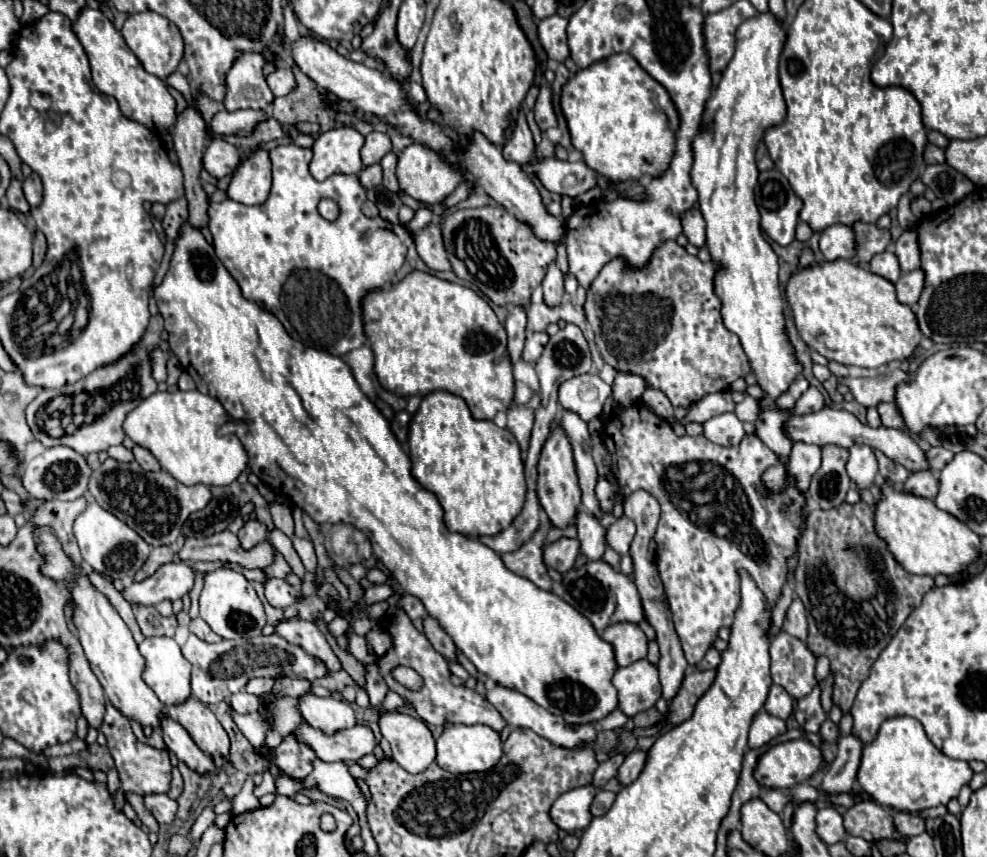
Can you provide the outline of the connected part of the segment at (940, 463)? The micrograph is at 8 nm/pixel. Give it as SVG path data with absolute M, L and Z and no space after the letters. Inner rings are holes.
M930 447L926 451L926 457L930 461L930 471L932 473L940 473L946 467L946 463L952 461L952 455L954 453L948 451L948 449L944 449L944 447Z

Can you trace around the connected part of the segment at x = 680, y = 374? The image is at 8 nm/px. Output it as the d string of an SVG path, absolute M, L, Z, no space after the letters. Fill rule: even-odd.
M664 241L654 249L644 267L630 267L624 257L608 261L586 291L584 313L594 331L594 341L602 359L616 371L640 375L648 387L656 387L668 395L672 407L692 407L710 393L730 389L736 379L752 373L748 357L740 347L740 339L728 331L720 319L720 299L712 287L716 263L702 263L676 241Z

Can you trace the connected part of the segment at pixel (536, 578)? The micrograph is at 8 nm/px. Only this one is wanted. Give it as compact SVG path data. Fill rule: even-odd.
M538 529L520 549L502 553L502 563L514 571L516 575L522 575L530 579L540 589L550 589L550 577L546 573L546 563L542 559L542 543L544 543L544 531Z

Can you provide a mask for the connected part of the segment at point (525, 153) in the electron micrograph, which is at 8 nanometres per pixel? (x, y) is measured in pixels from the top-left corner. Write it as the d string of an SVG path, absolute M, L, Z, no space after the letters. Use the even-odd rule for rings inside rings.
M524 111L518 113L510 139L502 145L502 155L504 155L504 159L516 161L520 165L528 163L534 157L534 141L532 141L532 133L528 129Z

